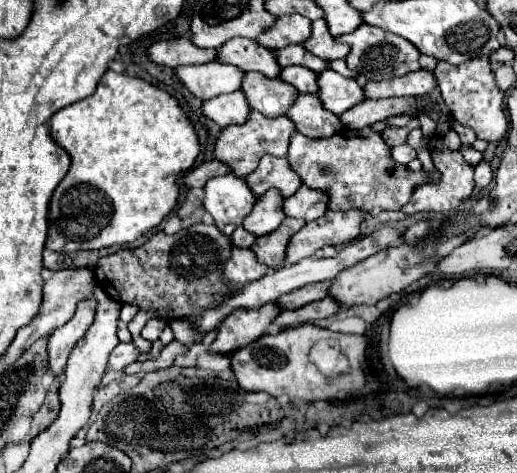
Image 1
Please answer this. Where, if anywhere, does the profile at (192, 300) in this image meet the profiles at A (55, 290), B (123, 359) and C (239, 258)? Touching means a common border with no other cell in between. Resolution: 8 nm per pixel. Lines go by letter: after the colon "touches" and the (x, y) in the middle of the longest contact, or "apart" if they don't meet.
A: touches (94, 276)
B: touches (136, 347)
C: touches (222, 268)

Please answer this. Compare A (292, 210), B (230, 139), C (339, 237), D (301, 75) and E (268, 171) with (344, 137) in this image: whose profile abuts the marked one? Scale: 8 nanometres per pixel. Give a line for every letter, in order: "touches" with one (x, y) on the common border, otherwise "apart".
A: touches (320, 189)
B: touches (289, 143)
C: touches (349, 209)
D: apart
E: touches (294, 171)

